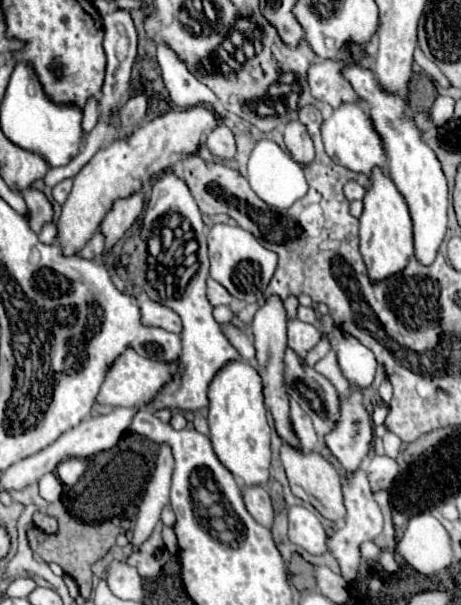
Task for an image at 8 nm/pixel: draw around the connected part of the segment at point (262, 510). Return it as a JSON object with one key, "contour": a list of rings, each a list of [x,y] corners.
{"contour":[[[243,486],[243,500],[247,504],[247,510],[251,512],[251,516],[263,524],[265,528],[273,526],[275,520],[275,510],[273,510],[273,502],[269,496],[267,488],[259,488],[259,486]]]}

